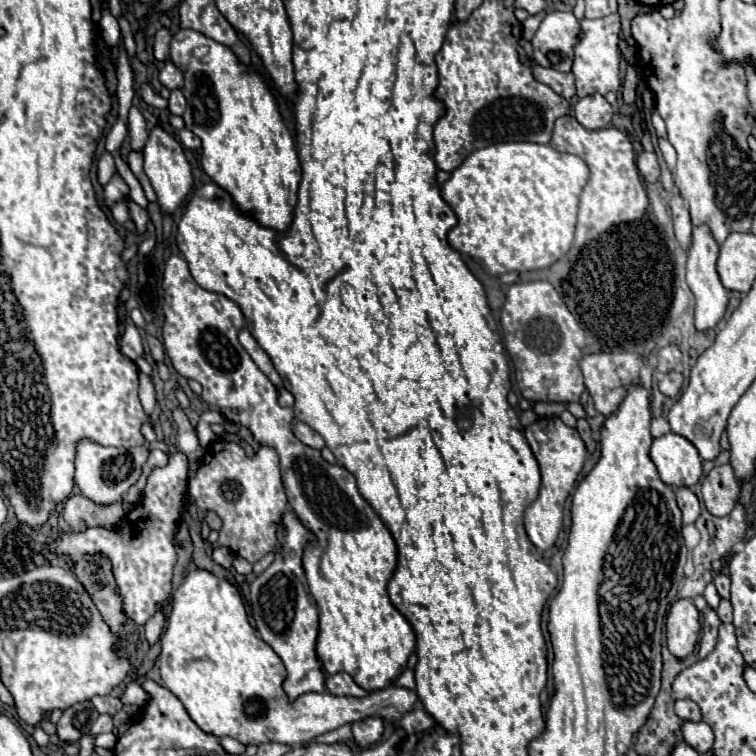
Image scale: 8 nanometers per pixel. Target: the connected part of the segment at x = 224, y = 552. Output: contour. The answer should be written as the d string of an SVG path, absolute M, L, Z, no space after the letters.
M220 547L212 552L212 559L215 563L223 566L226 569L230 569L233 564L234 554L230 549L226 547Z

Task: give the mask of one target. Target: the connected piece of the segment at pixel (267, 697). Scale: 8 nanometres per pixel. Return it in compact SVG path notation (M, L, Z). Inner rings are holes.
M193 569L193 571L189 571L187 577L185 577L185 581L183 581L183 583L175 589L175 593L173 593L173 599L171 599L171 615L169 615L169 621L167 621L167 629L165 629L165 633L161 635L159 671L161 671L161 679L163 683L165 683L165 687L183 703L183 707L185 707L187 713L189 713L189 717L191 717L205 733L215 735L215 737L225 737L225 735L229 735L229 737L241 741L243 745L261 745L261 743L279 741L279 743L297 747L297 745L301 745L301 743L305 743L305 741L309 741L309 739L313 739L313 737L317 737L317 735L321 735L321 733L333 731L333 729L337 729L337 727L341 727L341 725L345 725L345 723L355 723L355 721L365 719L365 717L381 717L383 721L393 721L393 723L397 723L405 713L413 711L413 709L415 709L415 703L419 701L419 697L417 697L415 691L405 689L405 687L399 687L399 685L389 685L389 687L385 687L385 689L381 689L381 691L375 691L375 693L369 693L367 697L361 697L361 699L357 699L357 697L337 697L337 695L331 695L331 693L305 693L305 695L301 695L301 697L295 701L295 705L291 705L291 703L287 701L283 689L281 689L281 681L285 679L283 663L281 663L281 659L275 655L275 651L273 651L273 649L257 635L257 631L249 625L249 619L247 619L247 613L245 613L245 607L243 607L243 599L241 599L241 595L239 595L239 589L237 589L233 583L229 583L227 579L215 577L215 575L213 575L211 571L207 571L207 569Z

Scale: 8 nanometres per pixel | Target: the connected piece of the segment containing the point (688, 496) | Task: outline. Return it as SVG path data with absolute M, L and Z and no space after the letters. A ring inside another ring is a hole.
M675 487L673 489L677 495L677 505L683 513L683 523L695 523L695 519L699 517L699 499L697 495L689 489L689 487Z

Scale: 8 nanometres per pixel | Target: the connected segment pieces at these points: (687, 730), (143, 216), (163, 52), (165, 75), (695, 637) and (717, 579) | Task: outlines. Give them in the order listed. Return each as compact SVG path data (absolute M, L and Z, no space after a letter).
M685 721L683 727L683 739L697 751L697 753L707 753L713 745L713 731L707 723L699 721L699 723L691 723L691 721Z
M127 199L127 203L129 203L129 215L131 215L131 219L133 219L133 223L135 223L137 231L139 231L139 233L143 233L143 231L145 231L145 227L147 227L147 221L149 221L147 211L145 211L145 209L141 209L137 203L133 203L133 201L129 201L129 199Z
M161 27L155 35L155 57L157 59L167 59L169 53L169 45L172 39L171 32L165 27Z
M171 61L159 71L159 80L169 90L181 88L184 82L183 74Z
M691 599L675 601L667 615L667 647L677 659L685 659L693 653L699 641L699 611Z
M715 573L715 575L713 575L713 583L715 583L719 595L727 599L727 597L729 597L729 583L731 583L729 577L727 577L725 573Z

